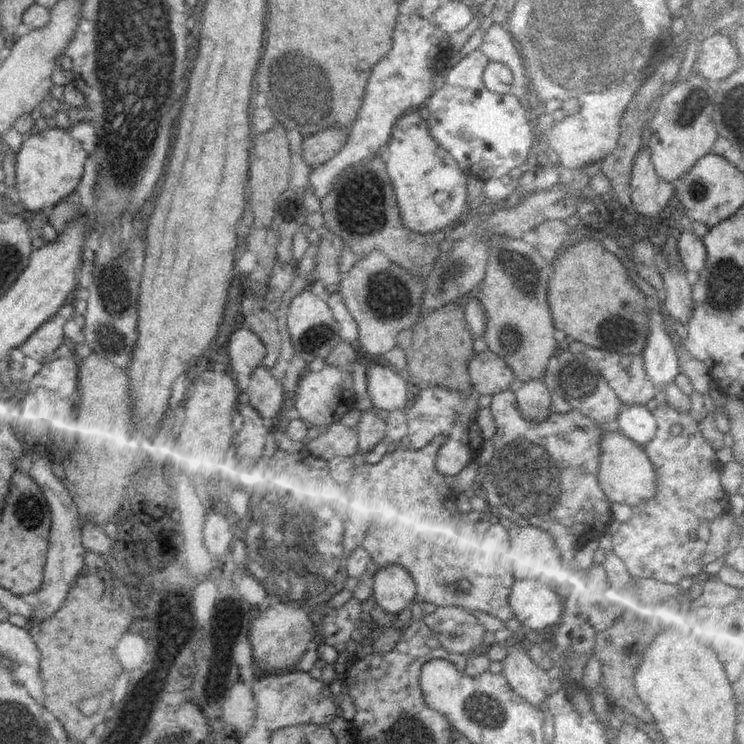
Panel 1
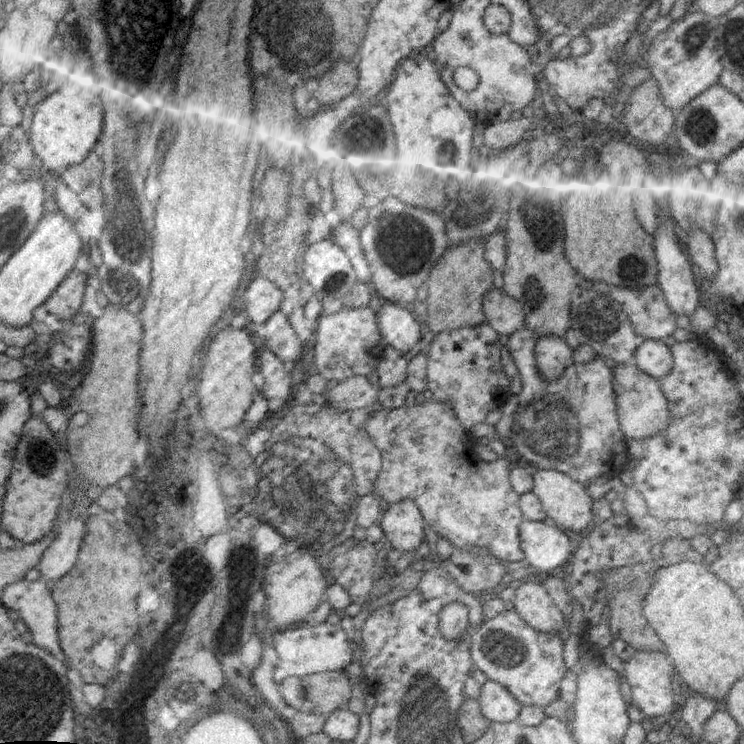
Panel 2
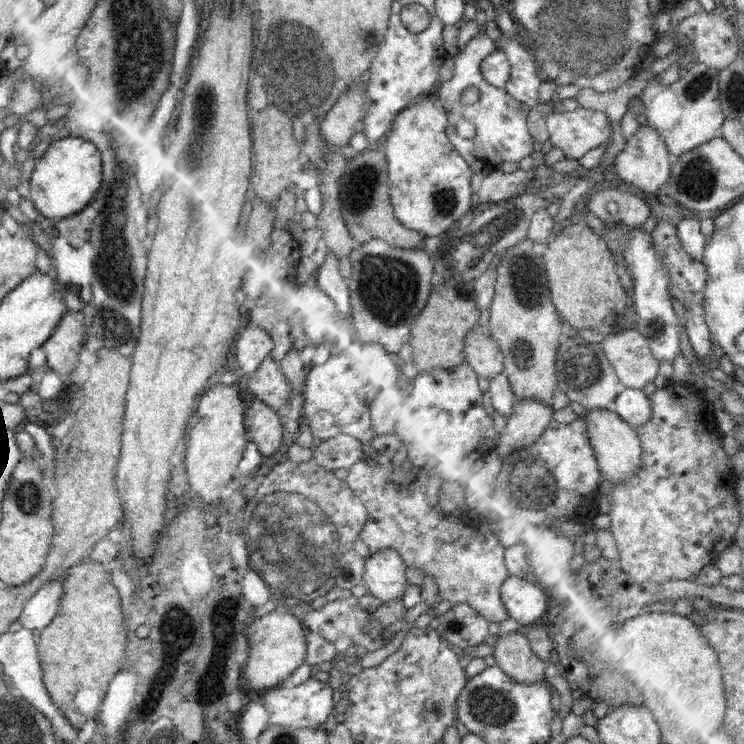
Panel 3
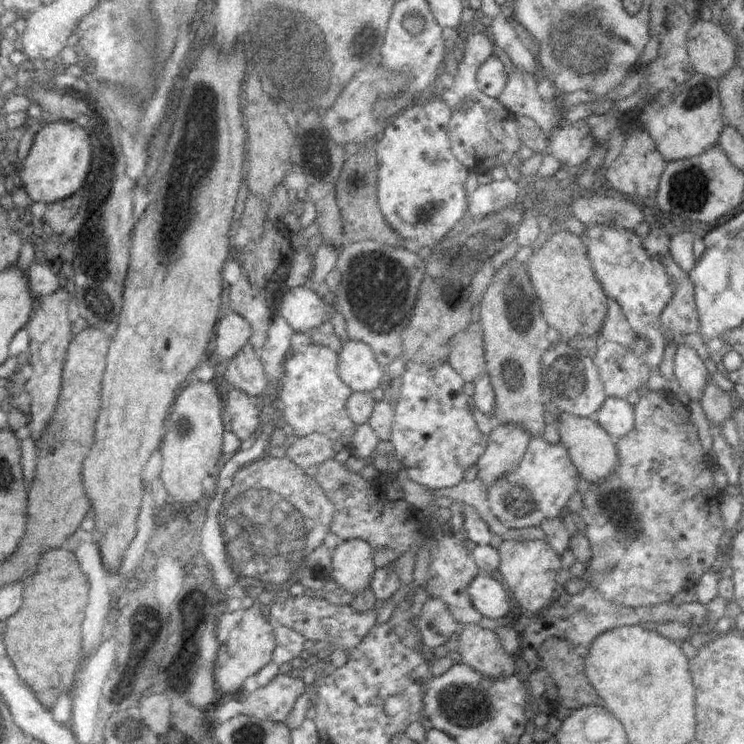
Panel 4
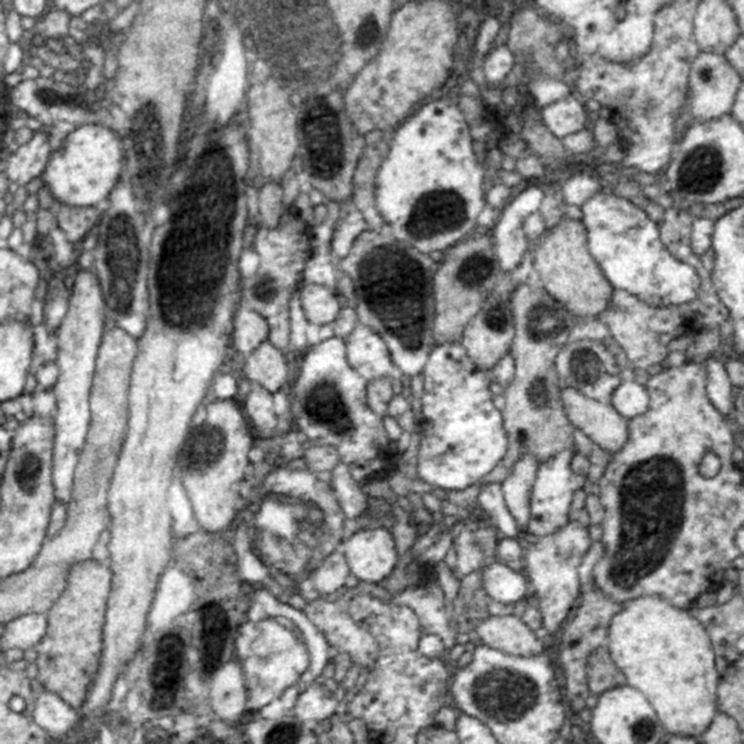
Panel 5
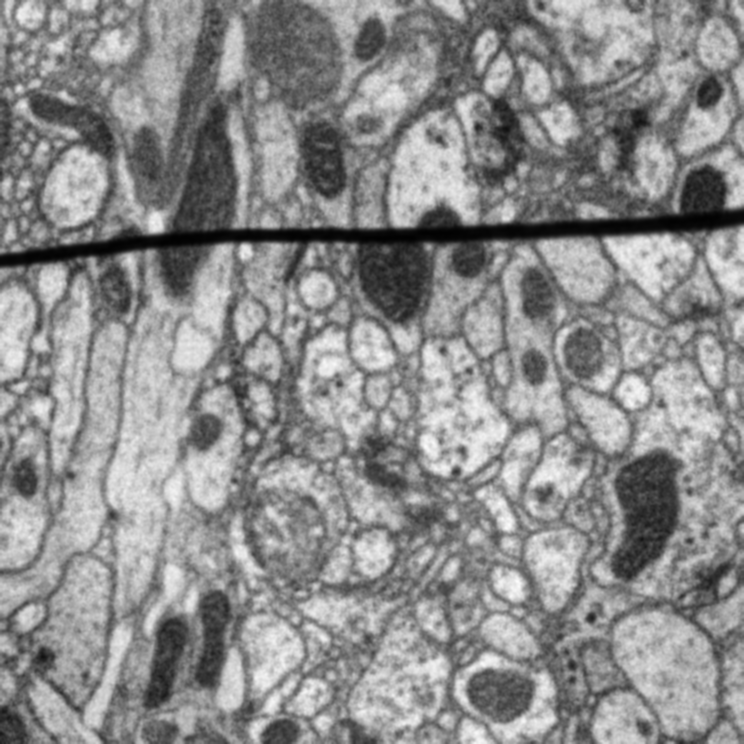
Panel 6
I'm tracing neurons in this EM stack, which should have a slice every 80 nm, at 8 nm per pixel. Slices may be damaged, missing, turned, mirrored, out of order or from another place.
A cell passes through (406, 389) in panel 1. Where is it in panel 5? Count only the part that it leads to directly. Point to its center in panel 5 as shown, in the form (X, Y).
(368, 354)

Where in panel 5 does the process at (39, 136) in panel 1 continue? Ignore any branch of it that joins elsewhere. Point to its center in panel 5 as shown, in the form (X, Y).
(91, 163)

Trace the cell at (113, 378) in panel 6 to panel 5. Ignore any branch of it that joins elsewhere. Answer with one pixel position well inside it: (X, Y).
(34, 591)

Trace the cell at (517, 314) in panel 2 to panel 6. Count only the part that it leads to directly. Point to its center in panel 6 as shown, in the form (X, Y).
(484, 324)

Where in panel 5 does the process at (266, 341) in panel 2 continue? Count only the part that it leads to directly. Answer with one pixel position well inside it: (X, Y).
(266, 366)

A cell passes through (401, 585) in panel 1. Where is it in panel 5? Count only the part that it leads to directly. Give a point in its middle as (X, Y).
(371, 554)

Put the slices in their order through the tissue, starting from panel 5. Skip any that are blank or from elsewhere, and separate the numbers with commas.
5, 6, 4, 3, 2, 1

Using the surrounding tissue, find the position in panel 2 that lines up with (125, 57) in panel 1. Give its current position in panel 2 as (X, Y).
(125, 11)

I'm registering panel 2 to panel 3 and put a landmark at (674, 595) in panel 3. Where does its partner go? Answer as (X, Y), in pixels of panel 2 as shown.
(697, 539)

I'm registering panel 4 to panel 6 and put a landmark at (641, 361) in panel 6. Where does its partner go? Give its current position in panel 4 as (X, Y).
(624, 384)

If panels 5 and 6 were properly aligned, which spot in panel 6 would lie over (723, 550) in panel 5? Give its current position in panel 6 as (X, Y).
(723, 546)

